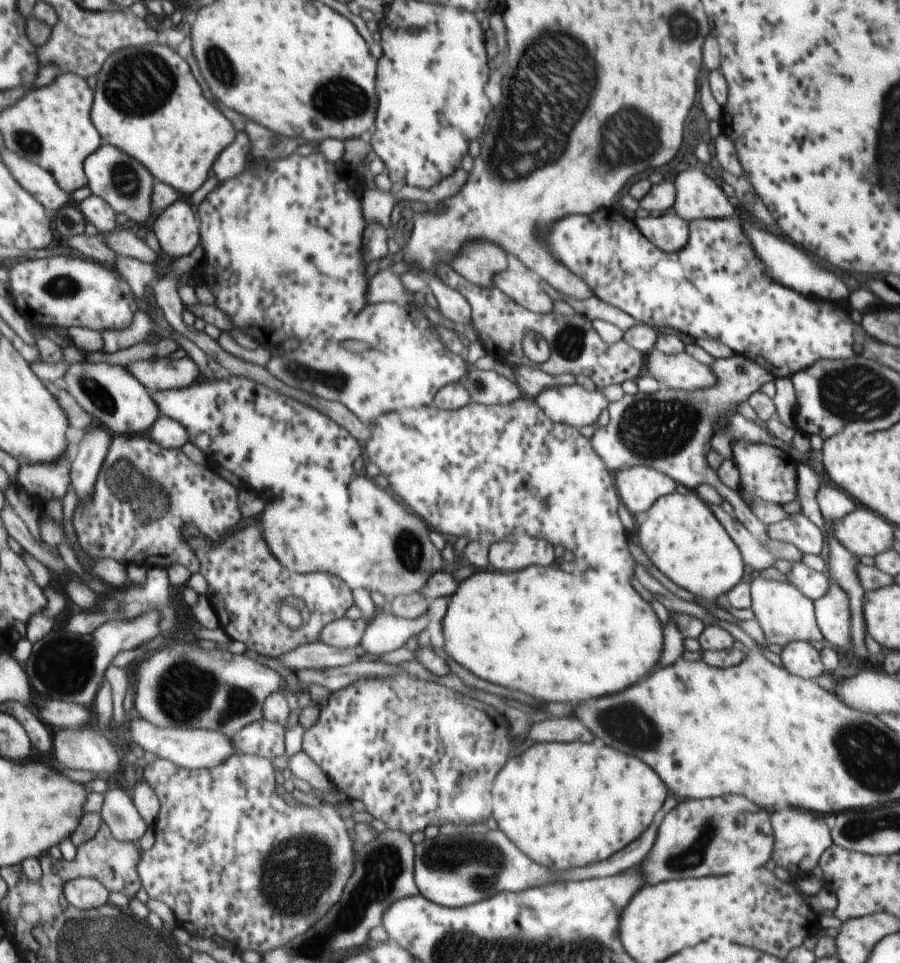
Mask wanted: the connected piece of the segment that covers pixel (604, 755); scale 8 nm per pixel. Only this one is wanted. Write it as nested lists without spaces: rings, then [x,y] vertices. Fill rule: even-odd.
[[[581,742],[533,743],[519,754],[511,756],[511,760],[499,768],[492,785],[491,816],[497,828],[535,864],[556,872],[601,862],[623,846],[629,846],[629,842],[635,842],[653,822],[667,796],[667,790],[657,774],[637,758],[607,746]]]

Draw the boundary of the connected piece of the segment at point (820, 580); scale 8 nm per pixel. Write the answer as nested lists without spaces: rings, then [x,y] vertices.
[[[801,561],[793,563],[784,575],[786,582],[810,601],[819,598],[828,587],[828,578],[823,571],[816,572]]]

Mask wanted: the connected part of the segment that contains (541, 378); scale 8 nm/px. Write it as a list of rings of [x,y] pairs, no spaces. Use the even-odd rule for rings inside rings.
[[[517,366],[518,368],[513,370],[514,377],[518,380],[519,388],[523,389],[525,396],[532,400],[544,390],[559,387],[560,385],[572,385],[574,382],[578,382],[571,375],[551,376],[539,369]]]

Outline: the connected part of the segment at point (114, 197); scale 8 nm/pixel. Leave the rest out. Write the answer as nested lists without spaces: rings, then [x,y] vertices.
[[[104,143],[86,160],[85,170],[91,194],[103,198],[115,212],[125,214],[129,221],[139,224],[145,224],[151,218],[154,211],[152,209],[154,186],[157,180],[141,161],[132,158],[115,145]]]

